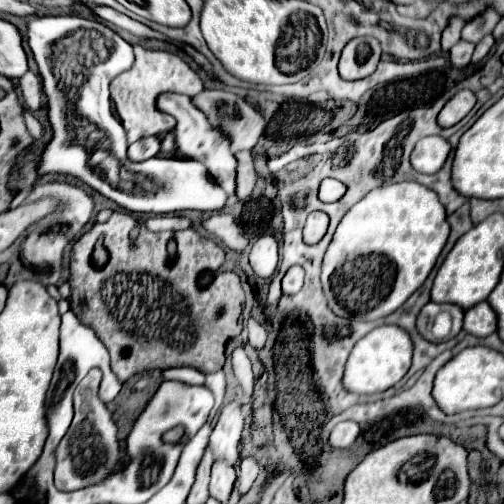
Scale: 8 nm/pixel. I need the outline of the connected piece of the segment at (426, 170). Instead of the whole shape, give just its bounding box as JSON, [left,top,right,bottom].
[411,136,451,174]

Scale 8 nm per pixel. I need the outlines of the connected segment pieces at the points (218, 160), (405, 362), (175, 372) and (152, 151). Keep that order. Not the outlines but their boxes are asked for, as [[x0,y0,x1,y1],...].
[[157,92,237,194],[343,326,413,394],[163,368,205,384],[127,136,159,162]]

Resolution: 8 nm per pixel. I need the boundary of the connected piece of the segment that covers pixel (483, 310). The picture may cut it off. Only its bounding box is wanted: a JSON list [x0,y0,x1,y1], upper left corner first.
[463,302,497,338]

